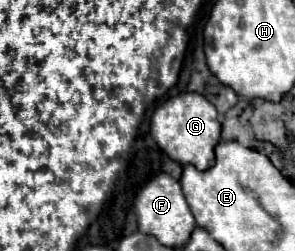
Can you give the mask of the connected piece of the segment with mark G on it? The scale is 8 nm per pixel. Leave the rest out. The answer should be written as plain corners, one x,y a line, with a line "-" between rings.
182,93
174,99
168,99
160,107
156,107
150,119
150,135
158,143
158,147
174,161
188,165
192,163
196,169
206,171
214,165
214,147
220,141
222,123
218,121
216,107
198,93

